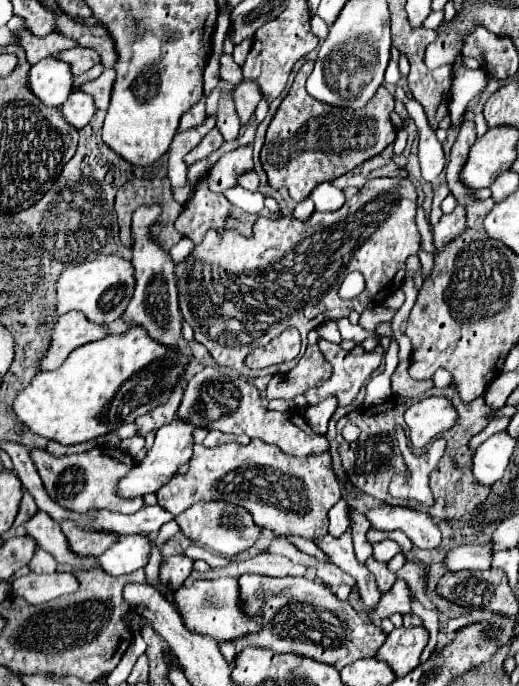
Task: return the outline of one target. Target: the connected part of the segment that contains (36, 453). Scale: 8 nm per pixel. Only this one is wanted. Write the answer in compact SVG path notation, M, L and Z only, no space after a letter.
M92 448L82 454L60 458L48 454L46 450L32 450L30 454L50 498L70 510L107 509L134 514L144 506L143 497L132 500L114 498L114 482L118 482L118 478L122 478L122 474L128 474L134 466L134 458L120 448Z

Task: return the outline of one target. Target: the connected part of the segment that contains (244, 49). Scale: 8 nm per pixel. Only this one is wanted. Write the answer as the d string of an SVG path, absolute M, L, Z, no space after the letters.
M244 40L242 44L234 46L234 54L232 54L232 58L234 58L234 62L236 62L238 66L244 64L244 60L246 60L246 56L248 56L248 52L250 52L250 46L252 46L252 40Z

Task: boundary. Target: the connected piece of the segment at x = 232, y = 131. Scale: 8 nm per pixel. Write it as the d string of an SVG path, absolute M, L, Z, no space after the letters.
M232 90L224 92L224 96L218 102L218 110L216 110L216 126L222 132L224 140L232 142L238 138L238 130L240 130L240 120L236 116L236 106L234 106L234 98L232 98Z

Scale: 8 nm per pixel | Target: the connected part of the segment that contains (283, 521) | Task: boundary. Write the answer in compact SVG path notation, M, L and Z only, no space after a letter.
M252 440L248 446L236 442L214 448L194 446L186 474L178 476L178 482L168 482L158 490L156 498L158 504L174 516L198 500L226 498L226 502L246 506L246 510L252 512L254 522L260 522L260 526L276 534L298 534L312 540L328 533L328 511L340 500L340 486L330 464L330 454L290 458L276 446L260 440Z

